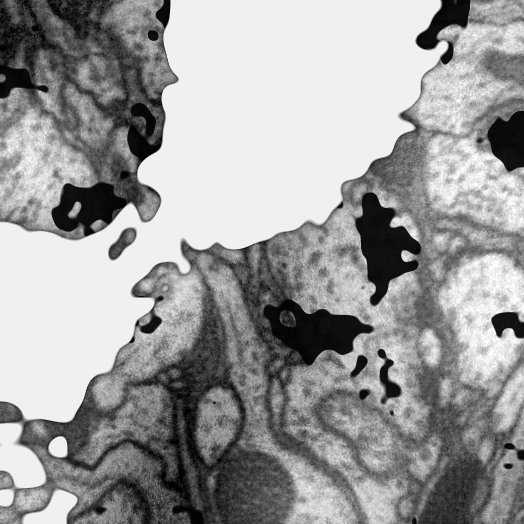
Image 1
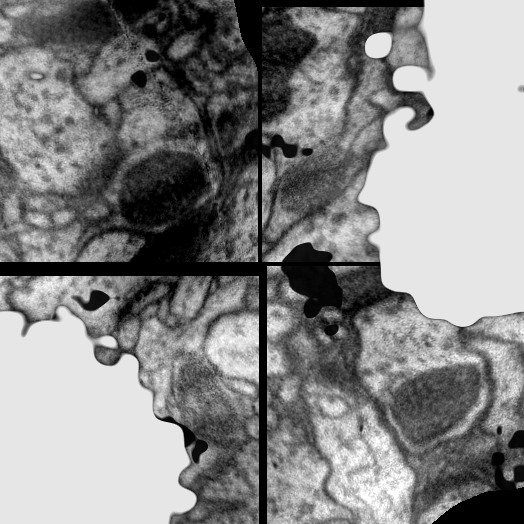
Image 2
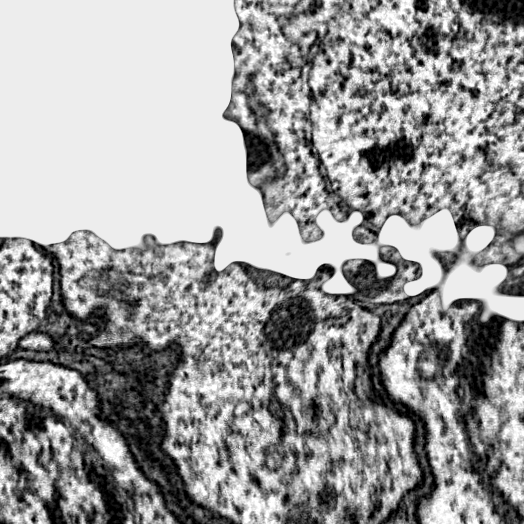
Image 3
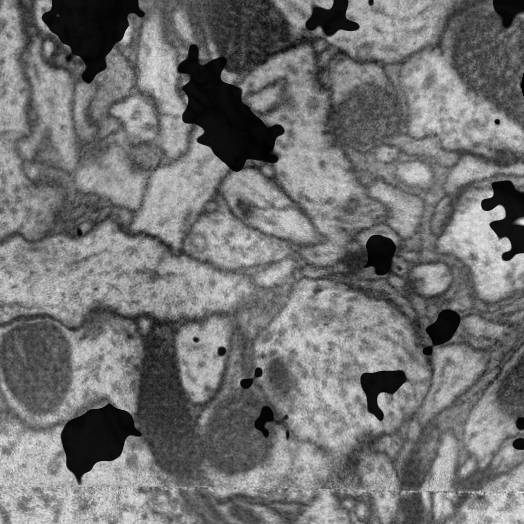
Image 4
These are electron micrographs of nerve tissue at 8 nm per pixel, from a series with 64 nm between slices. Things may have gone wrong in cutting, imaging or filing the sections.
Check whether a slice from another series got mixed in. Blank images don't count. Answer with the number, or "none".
3

